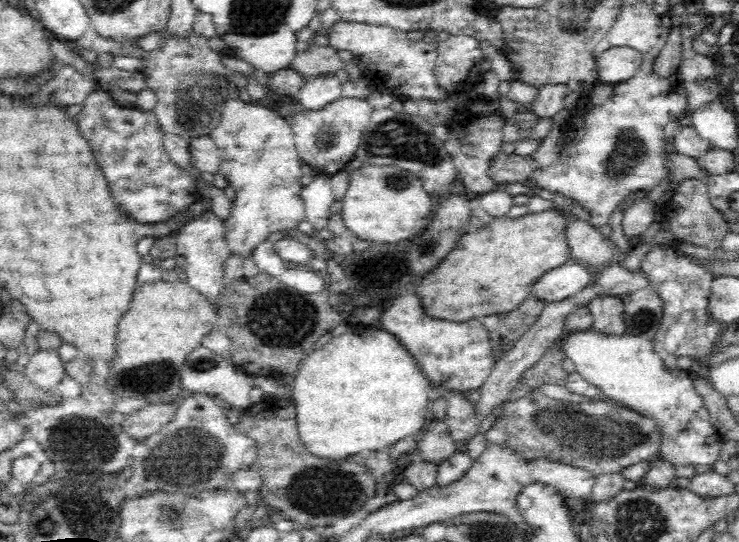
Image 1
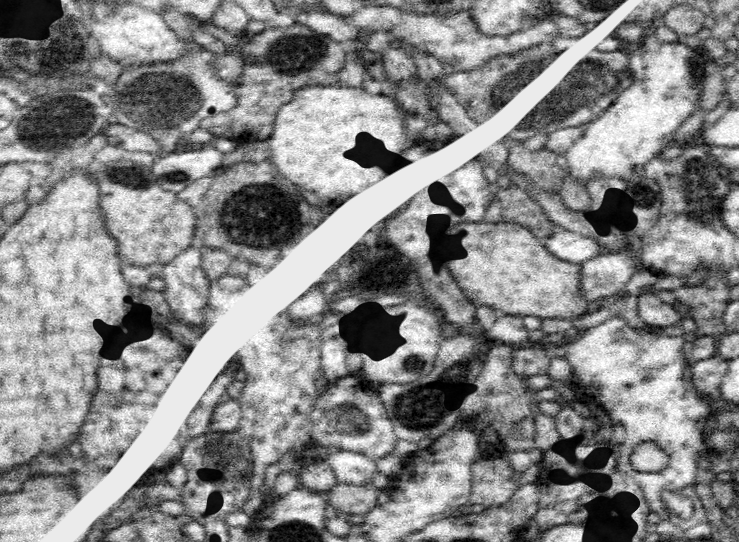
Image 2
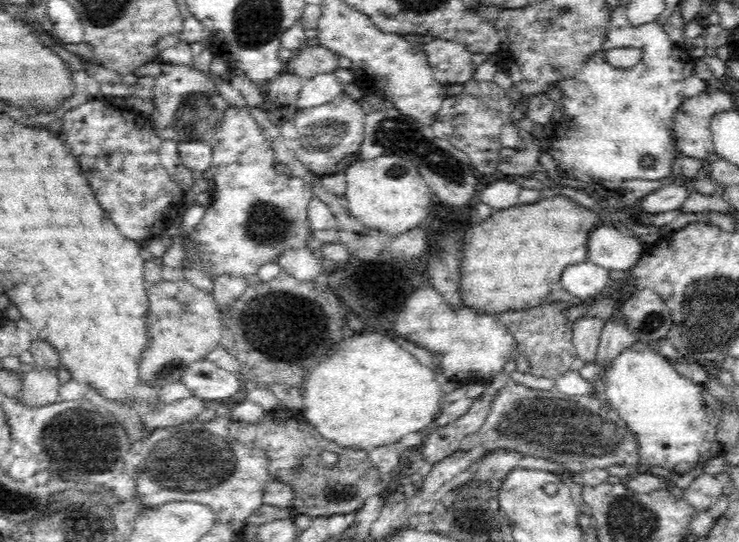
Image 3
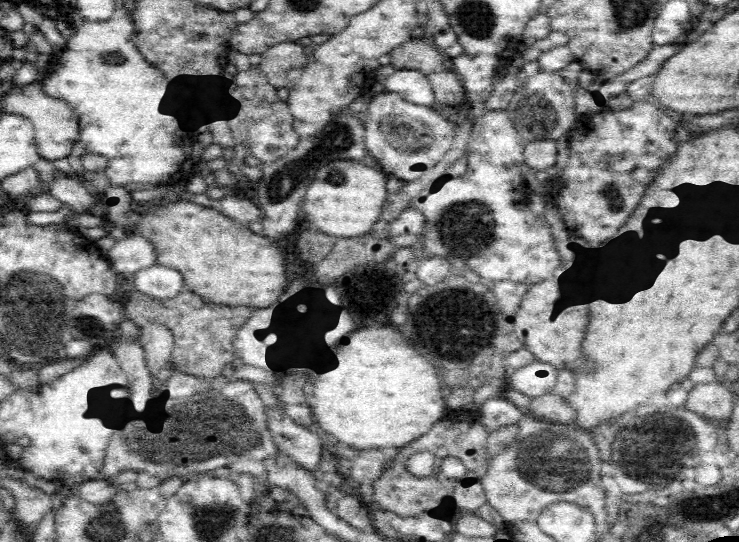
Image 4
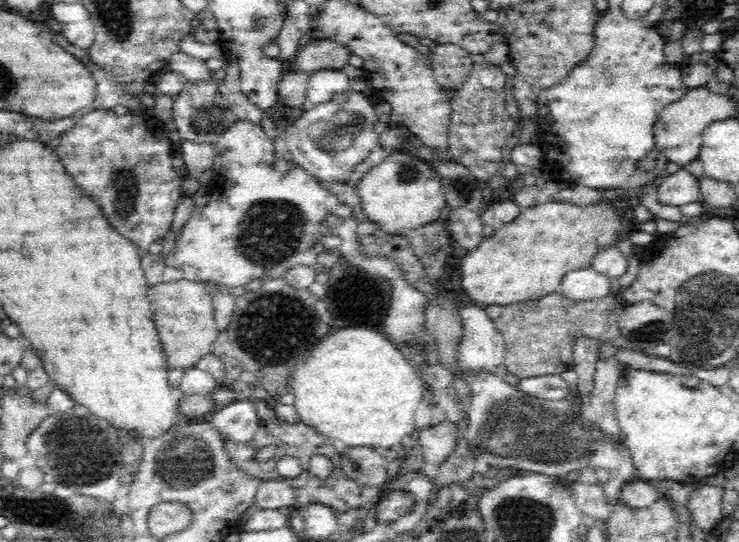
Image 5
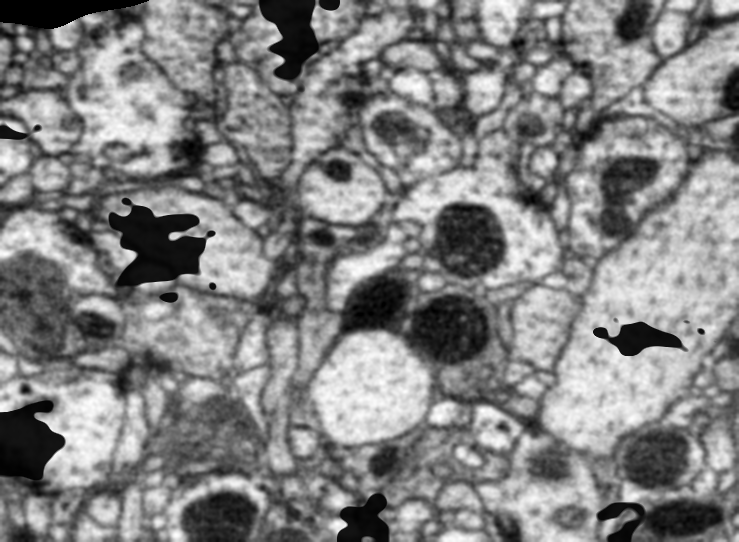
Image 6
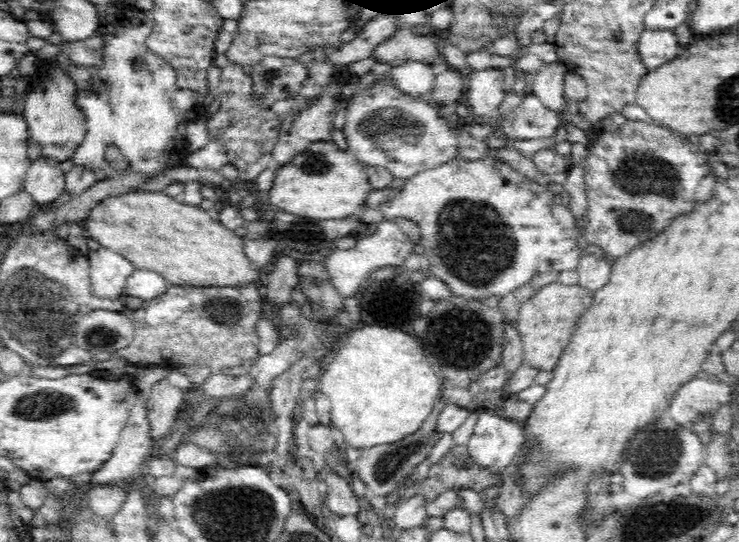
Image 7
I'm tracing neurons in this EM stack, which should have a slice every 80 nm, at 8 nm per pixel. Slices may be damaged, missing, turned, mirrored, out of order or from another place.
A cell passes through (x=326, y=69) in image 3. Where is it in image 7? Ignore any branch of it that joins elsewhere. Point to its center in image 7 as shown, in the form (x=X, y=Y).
(x=405, y=47)

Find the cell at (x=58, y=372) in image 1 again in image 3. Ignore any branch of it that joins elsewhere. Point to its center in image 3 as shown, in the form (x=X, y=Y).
(x=40, y=387)

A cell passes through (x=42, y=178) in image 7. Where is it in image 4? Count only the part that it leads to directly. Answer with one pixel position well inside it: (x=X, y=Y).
(x=68, y=191)

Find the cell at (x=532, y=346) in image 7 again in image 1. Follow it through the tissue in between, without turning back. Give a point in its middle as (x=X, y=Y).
(x=166, y=320)

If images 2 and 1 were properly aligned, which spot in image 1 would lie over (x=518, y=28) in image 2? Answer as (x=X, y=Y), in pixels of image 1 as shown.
(x=551, y=488)

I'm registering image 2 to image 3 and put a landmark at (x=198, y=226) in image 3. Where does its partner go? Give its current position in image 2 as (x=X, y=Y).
(x=195, y=321)

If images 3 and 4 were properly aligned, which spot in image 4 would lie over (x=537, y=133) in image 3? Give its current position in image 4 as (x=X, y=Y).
(x=201, y=140)

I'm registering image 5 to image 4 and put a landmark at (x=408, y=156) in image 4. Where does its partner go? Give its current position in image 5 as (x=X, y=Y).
(x=331, y=155)

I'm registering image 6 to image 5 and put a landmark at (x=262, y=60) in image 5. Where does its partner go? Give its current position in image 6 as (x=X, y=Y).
(x=480, y=60)

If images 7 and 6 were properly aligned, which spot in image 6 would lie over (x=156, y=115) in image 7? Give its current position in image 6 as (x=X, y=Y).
(x=159, y=115)

